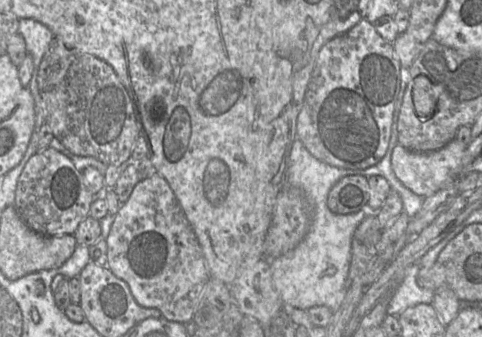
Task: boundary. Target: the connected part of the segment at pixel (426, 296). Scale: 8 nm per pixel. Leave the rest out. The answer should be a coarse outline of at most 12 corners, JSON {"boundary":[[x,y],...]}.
{"boundary":[[420,261],[405,268],[391,294],[388,315],[431,304],[434,291],[418,286]]}

